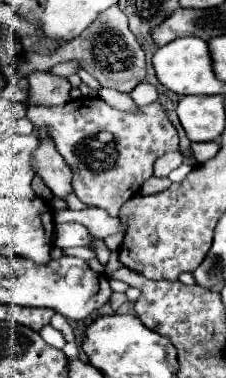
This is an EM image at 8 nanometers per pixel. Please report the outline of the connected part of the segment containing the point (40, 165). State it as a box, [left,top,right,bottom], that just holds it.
[33,137,71,199]

